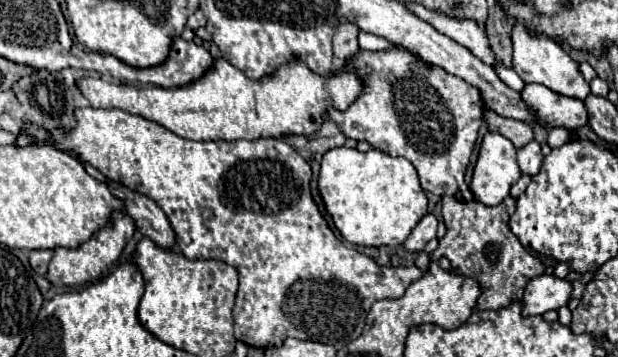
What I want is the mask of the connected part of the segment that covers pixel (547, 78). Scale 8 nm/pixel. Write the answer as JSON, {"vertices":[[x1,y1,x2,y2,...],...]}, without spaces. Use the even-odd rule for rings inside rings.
{"vertices":[[520,23,514,25,510,37,514,45,514,71,524,83,538,83,560,95,576,99,586,99,590,95,590,85,584,81,578,63,556,41,548,37,532,37]]}

